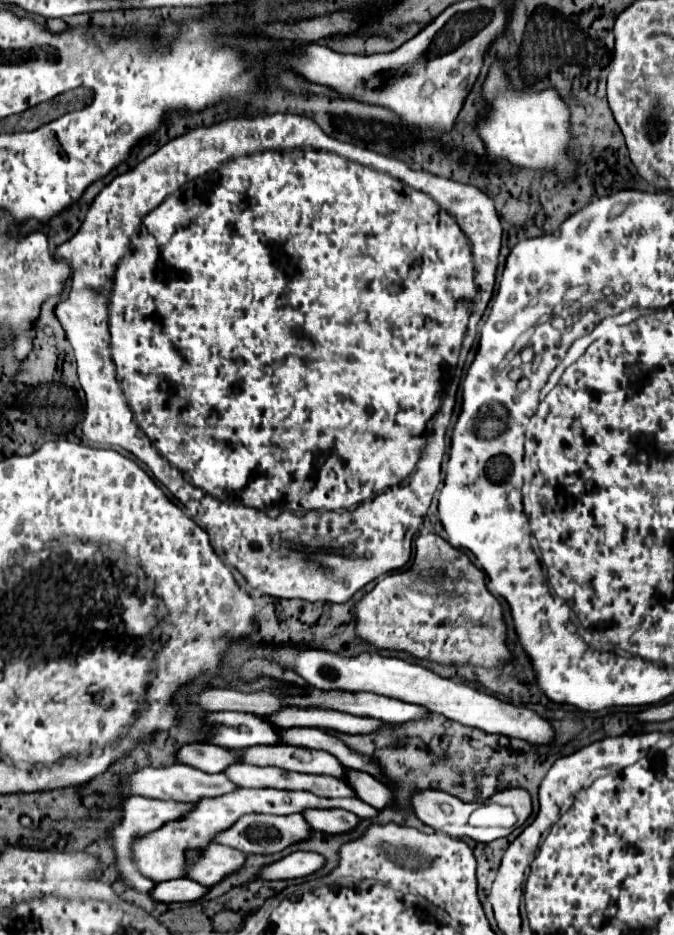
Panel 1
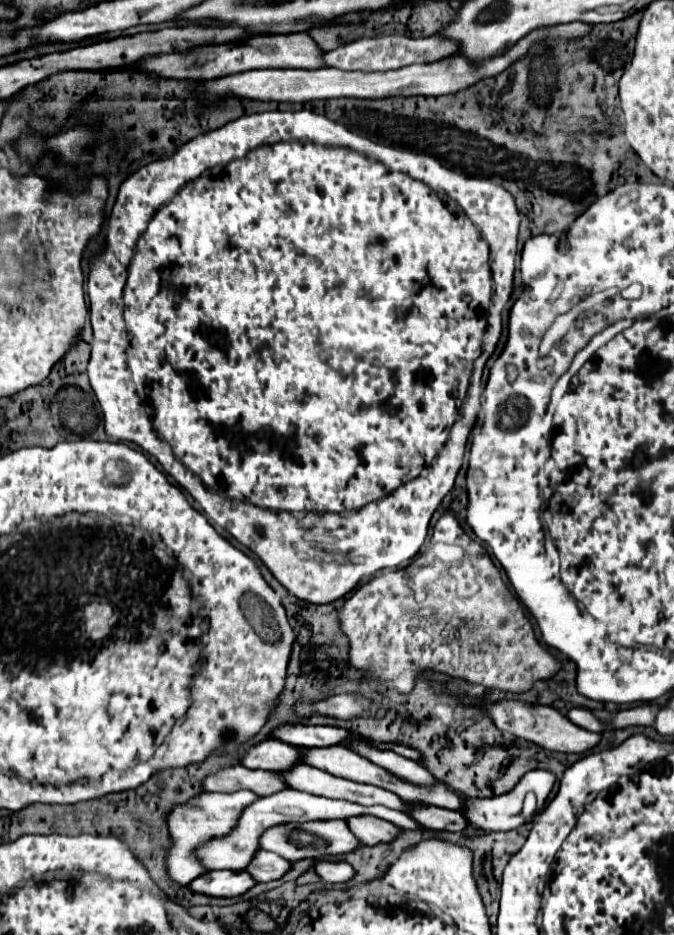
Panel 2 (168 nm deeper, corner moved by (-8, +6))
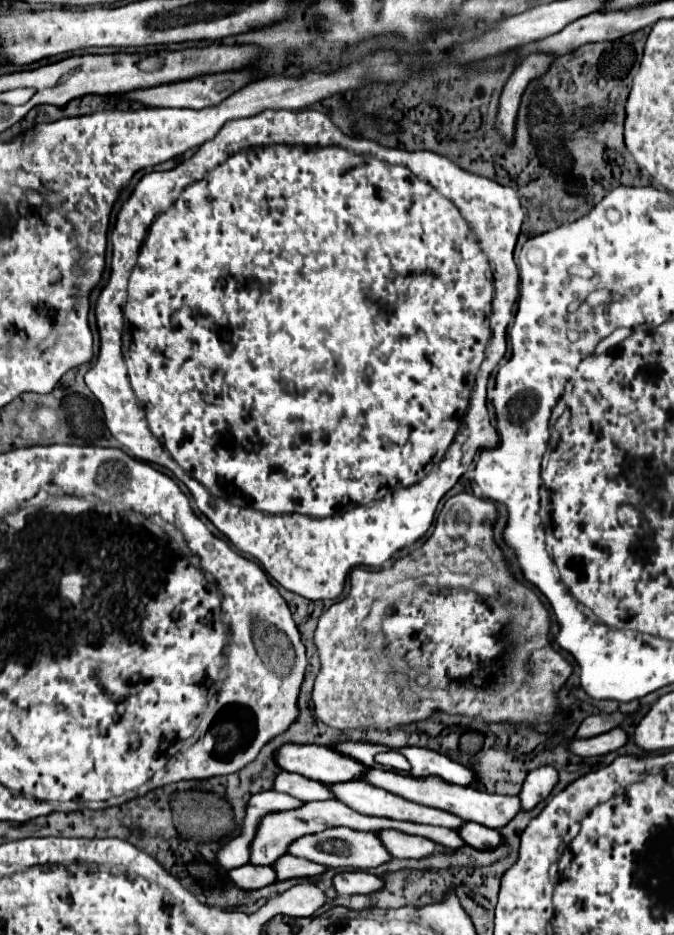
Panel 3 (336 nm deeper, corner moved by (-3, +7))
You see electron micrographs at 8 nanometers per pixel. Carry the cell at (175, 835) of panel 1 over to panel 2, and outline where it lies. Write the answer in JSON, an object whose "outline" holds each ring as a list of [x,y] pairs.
{"outline":[[[283,790],[279,794],[271,794],[271,796],[263,796],[259,798],[259,802],[253,802],[251,806],[247,806],[247,810],[243,810],[237,828],[233,830],[233,834],[229,834],[227,838],[219,838],[219,840],[211,840],[207,842],[201,852],[199,852],[199,860],[211,868],[211,870],[245,870],[251,860],[255,858],[255,852],[261,850],[261,836],[267,828],[279,826],[279,824],[289,824],[289,822],[311,822],[311,820],[349,820],[353,816],[375,816],[381,820],[387,820],[403,830],[423,830],[423,826],[419,826],[419,822],[415,822],[415,818],[411,818],[405,812],[395,812],[395,810],[387,810],[385,806],[355,806],[353,802],[339,802],[339,800],[327,800],[327,798],[319,798],[313,794],[303,794],[299,790]]]}

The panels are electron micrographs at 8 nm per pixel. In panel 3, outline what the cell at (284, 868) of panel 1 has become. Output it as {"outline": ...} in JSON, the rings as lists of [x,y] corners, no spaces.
{"outline":[[[344,871],[334,875],[332,885],[340,895],[354,895],[354,893],[378,891],[382,889],[384,881],[368,871]]]}

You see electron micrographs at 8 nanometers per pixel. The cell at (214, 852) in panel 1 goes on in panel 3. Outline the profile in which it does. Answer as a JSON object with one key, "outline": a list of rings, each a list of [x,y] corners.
{"outline":[[[294,855],[280,857],[270,867],[276,871],[276,881],[284,881],[284,879],[292,879],[292,877],[316,877],[326,871],[324,865],[312,863],[308,859],[294,857]]]}

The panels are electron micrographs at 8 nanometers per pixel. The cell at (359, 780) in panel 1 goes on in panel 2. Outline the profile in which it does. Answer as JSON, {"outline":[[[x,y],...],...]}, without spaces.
{"outline":[[[411,806],[409,812],[421,826],[431,830],[449,830],[449,832],[463,832],[469,824],[467,818],[459,812],[431,808],[431,806]]]}

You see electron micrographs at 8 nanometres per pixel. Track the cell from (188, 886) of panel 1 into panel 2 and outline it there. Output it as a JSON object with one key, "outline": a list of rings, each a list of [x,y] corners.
{"outline":[[[213,870],[197,878],[189,884],[193,892],[209,894],[209,896],[241,896],[251,890],[257,882],[251,878],[249,872],[235,872],[235,870]]]}

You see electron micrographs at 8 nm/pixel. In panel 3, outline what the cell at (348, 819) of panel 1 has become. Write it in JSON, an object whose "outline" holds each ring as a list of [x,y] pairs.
{"outline":[[[382,831],[376,833],[382,841],[382,845],[386,845],[386,851],[392,857],[406,857],[406,859],[422,859],[428,857],[432,853],[438,851],[450,851],[448,847],[440,847],[424,837],[416,837],[416,835],[408,835],[408,833],[398,833],[398,831]]]}

